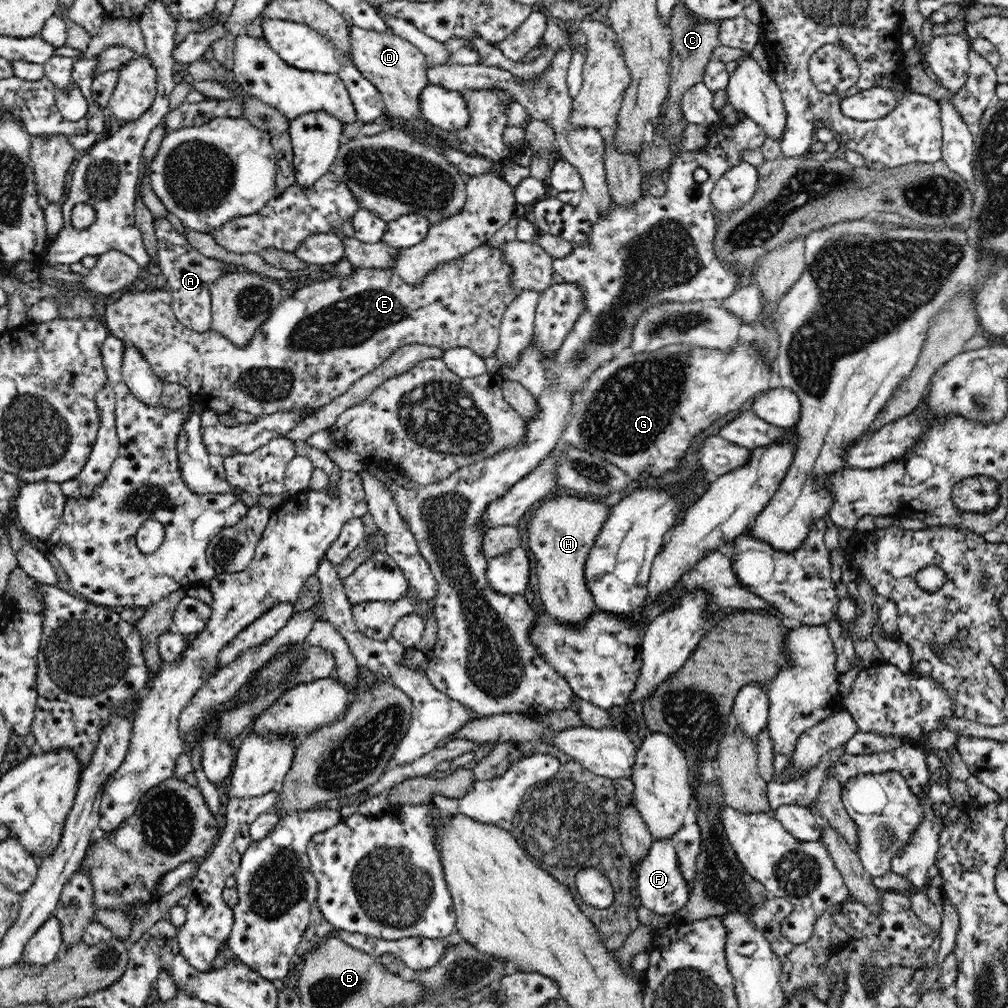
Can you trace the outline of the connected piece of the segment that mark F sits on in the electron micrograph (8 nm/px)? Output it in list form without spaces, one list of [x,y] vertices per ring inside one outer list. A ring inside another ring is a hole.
[[[653,840],[651,852],[644,856],[640,864],[635,865],[638,894],[641,905],[662,916],[672,915],[687,904],[690,891],[688,881],[680,871],[678,855],[671,840]]]

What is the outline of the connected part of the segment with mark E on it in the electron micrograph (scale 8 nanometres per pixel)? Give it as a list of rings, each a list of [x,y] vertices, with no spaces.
[[[486,244],[472,248],[468,254],[438,266],[436,270],[428,272],[428,276],[424,276],[424,280],[420,280],[418,284],[406,284],[401,280],[400,275],[392,268],[356,268],[352,272],[352,276],[344,276],[344,278],[334,278],[324,281],[318,281],[303,288],[296,288],[286,293],[283,300],[271,312],[271,316],[266,320],[258,330],[255,336],[244,345],[244,348],[238,348],[232,341],[221,336],[220,333],[215,331],[208,331],[198,333],[186,326],[183,326],[175,316],[172,309],[172,293],[166,288],[154,290],[152,292],[136,292],[136,293],[122,293],[122,297],[112,304],[106,305],[104,308],[103,322],[110,331],[110,335],[118,338],[123,343],[132,343],[137,350],[140,350],[141,355],[150,364],[152,371],[156,373],[157,377],[161,378],[163,383],[178,383],[184,385],[192,396],[192,401],[197,409],[212,410],[219,415],[225,413],[233,413],[238,410],[250,412],[257,416],[274,414],[274,412],[300,412],[311,408],[317,411],[321,406],[326,406],[332,402],[334,398],[344,394],[359,378],[367,375],[370,372],[376,371],[394,352],[397,348],[402,348],[407,344],[425,344],[432,345],[433,347],[441,348],[441,350],[448,351],[450,348],[466,347],[478,354],[480,357],[494,357],[498,351],[499,346],[499,331],[501,321],[508,306],[521,294],[521,290],[515,290],[510,285],[510,276],[512,276],[512,266],[506,259],[504,253],[497,248],[490,248]]]

